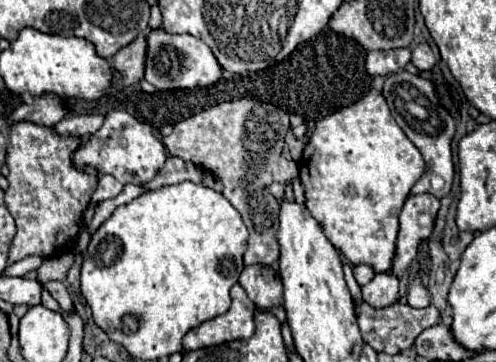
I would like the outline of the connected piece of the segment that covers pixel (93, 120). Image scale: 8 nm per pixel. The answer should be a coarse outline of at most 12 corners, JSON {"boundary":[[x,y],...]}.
{"boundary":[[81,114],[61,120],[61,136],[87,136],[103,126],[105,116]]}

